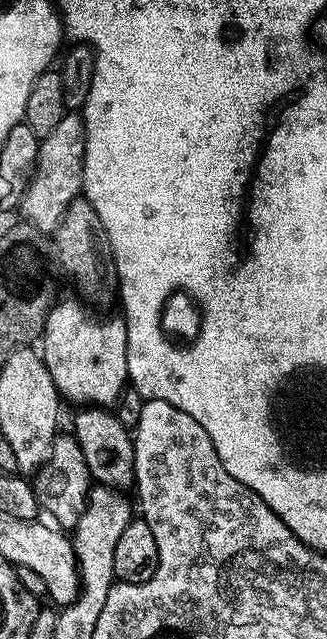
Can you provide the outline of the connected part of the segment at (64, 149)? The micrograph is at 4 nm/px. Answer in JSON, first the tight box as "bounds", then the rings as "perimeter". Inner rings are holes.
{"bounds":[19,112,85,234],"perimeter":[[[66,112],[56,129],[41,139],[37,168],[24,197],[21,198],[19,213],[26,222],[32,223],[45,234],[56,232],[67,209],[84,188],[85,145],[84,118],[78,112]]]}

